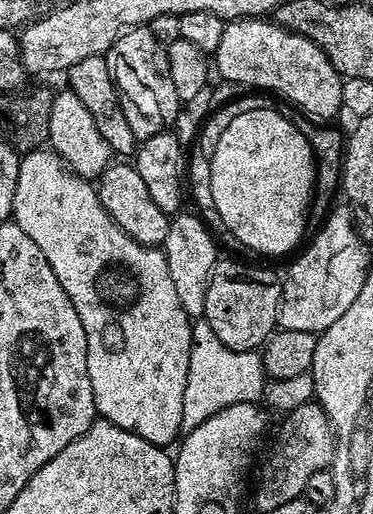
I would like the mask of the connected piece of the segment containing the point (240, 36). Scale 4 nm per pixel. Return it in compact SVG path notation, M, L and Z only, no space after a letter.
M240 17L237 21L227 21L224 27L224 36L220 39L220 47L212 55L213 64L223 82L231 86L251 85L254 91L265 91L286 101L291 101L297 112L302 113L315 123L330 123L335 120L340 111L342 100L340 99L340 87L344 78L332 67L332 63L326 57L326 53L316 43L312 43L304 35L282 29L274 24L273 20L261 17Z

